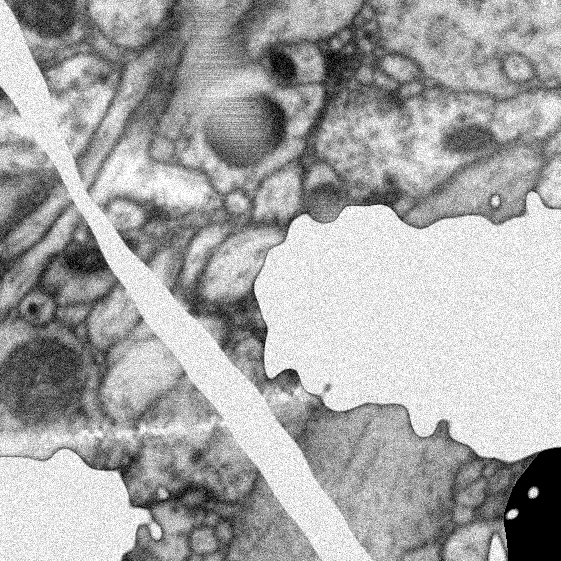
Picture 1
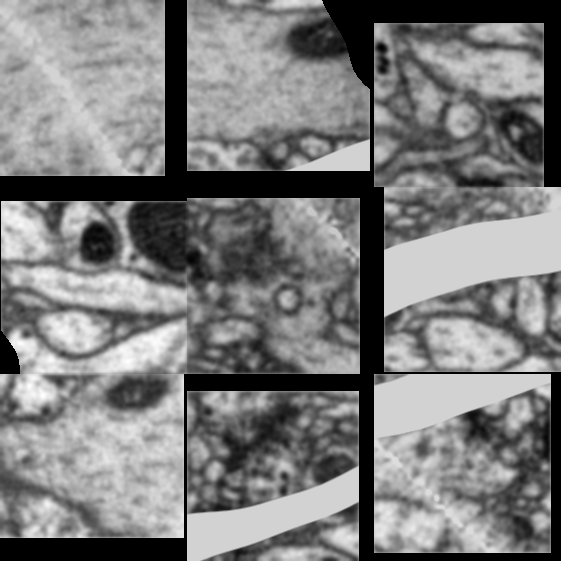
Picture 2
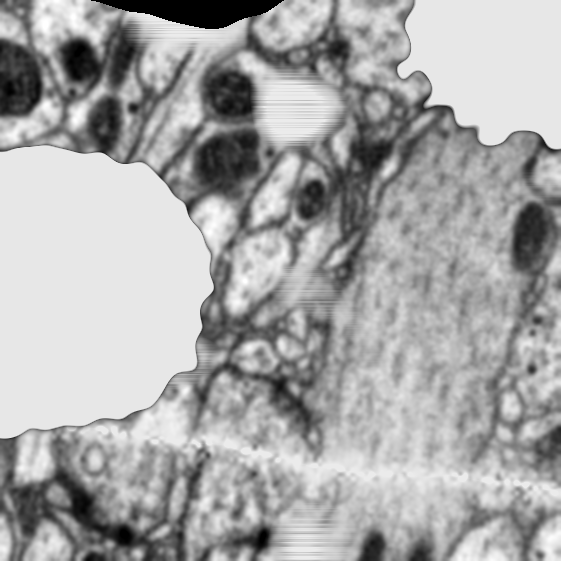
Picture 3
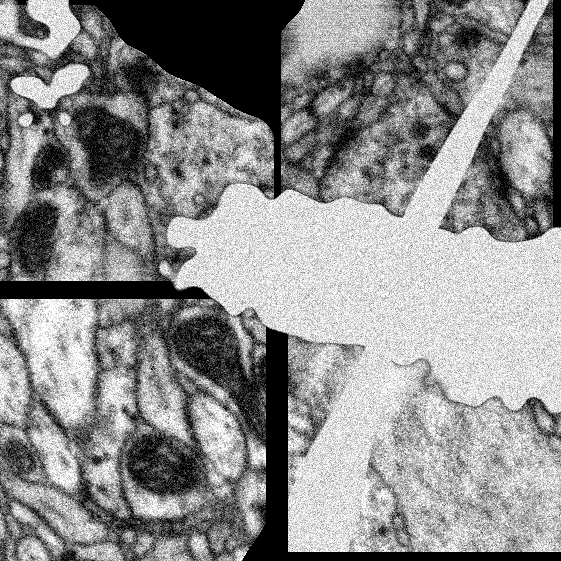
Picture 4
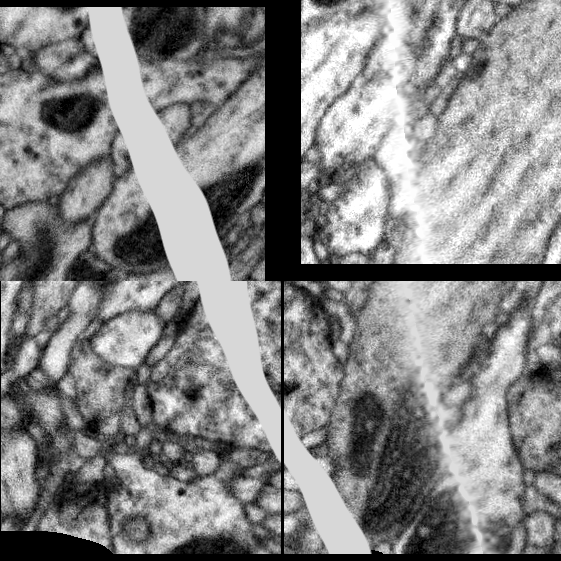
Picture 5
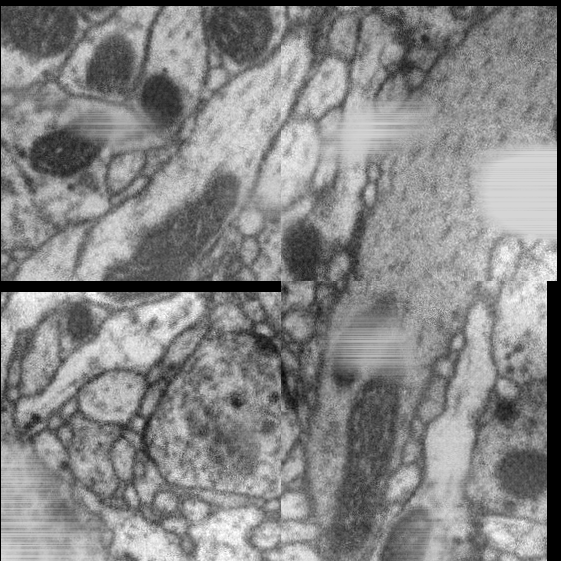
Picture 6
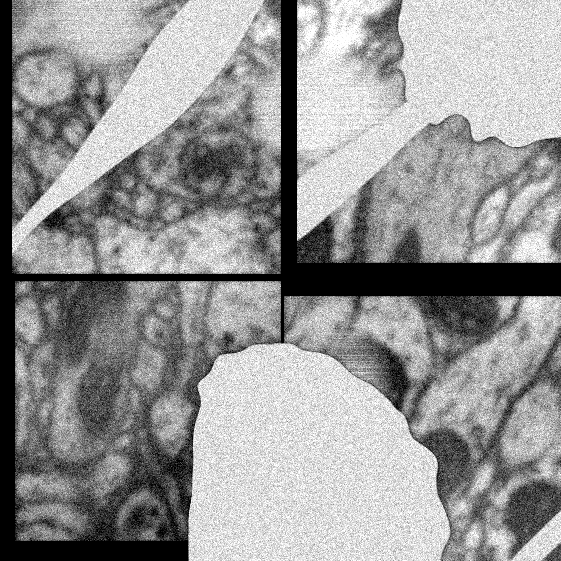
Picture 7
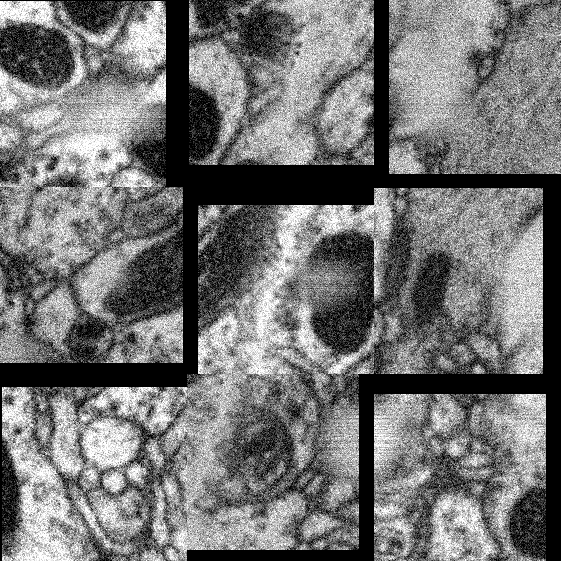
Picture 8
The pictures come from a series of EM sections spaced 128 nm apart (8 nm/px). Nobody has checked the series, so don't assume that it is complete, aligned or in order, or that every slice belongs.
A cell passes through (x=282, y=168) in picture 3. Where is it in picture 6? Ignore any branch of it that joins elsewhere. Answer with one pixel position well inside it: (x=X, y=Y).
(x=325, y=89)

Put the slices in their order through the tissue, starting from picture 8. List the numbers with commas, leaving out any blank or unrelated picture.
8, 7, 6, 5, 4, 3, 2, 1

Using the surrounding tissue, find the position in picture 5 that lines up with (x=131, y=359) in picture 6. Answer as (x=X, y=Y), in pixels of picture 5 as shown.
(x=134, y=306)

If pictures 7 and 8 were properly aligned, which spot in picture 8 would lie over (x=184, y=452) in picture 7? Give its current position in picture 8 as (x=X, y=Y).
(x=486, y=519)

